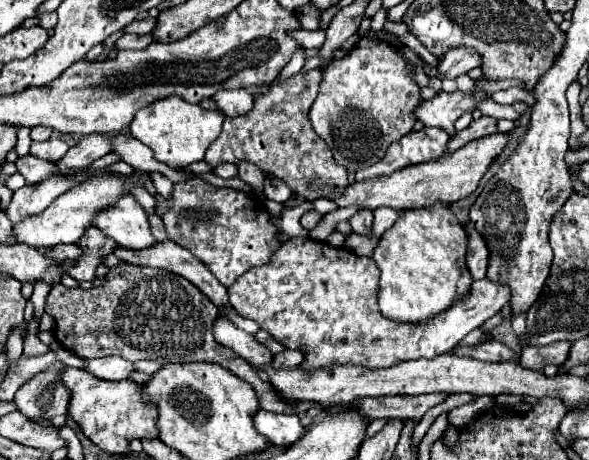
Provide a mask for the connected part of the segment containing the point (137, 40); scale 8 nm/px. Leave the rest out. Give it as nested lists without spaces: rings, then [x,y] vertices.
[[[125,33],[115,43],[117,51],[125,49],[141,50],[145,49],[151,43],[156,42],[156,39],[150,35],[138,35],[133,33]]]

